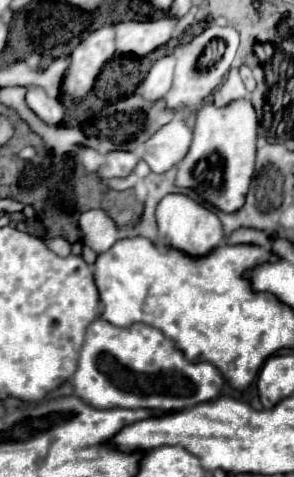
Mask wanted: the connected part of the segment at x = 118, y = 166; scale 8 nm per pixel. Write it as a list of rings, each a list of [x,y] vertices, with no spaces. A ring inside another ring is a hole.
[[[114,151],[106,155],[106,163],[100,167],[100,175],[104,179],[112,179],[112,177],[126,177],[136,163],[140,161],[140,157],[136,153],[126,153],[126,151]]]

